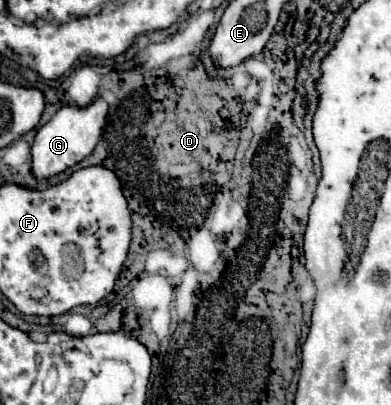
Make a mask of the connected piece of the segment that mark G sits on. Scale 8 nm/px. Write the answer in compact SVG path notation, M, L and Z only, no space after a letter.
M103 98L93 100L89 106L61 106L55 116L37 130L35 142L33 142L33 174L37 178L49 178L55 176L67 168L73 168L77 162L81 162L97 144L97 122L99 130L105 124L109 104Z

